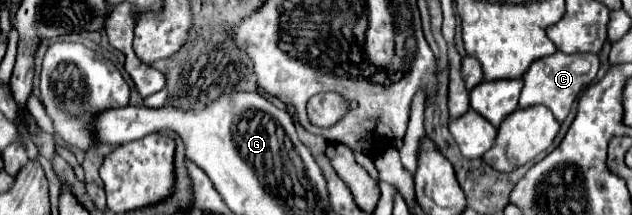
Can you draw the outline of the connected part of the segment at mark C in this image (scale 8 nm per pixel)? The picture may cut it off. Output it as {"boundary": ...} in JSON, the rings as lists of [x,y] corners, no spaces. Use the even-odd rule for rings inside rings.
{"boundary":[[[554,53],[548,57],[536,59],[524,75],[524,89],[520,95],[520,107],[524,109],[524,107],[532,107],[532,105],[544,105],[562,123],[568,117],[572,103],[596,77],[598,67],[600,67],[600,61],[598,61],[598,55],[594,55],[594,53],[578,53],[578,55]]]}

